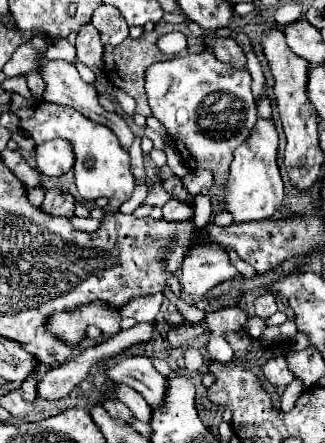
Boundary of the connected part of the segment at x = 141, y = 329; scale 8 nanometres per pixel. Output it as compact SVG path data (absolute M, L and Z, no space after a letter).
M141 322L141 324L135 324L135 326L129 328L129 330L121 330L119 334L111 336L109 340L105 340L105 342L93 346L93 348L83 350L77 358L73 358L73 360L69 360L69 362L63 362L63 364L59 364L59 366L55 366L55 368L51 368L51 370L47 370L45 376L41 378L41 382L37 384L37 394L39 394L41 398L45 398L45 400L59 400L59 398L67 396L75 386L79 386L79 384L87 378L89 370L91 370L95 364L99 364L99 362L103 362L105 358L111 358L111 356L115 356L115 354L121 354L123 350L127 350L127 348L131 348L131 346L135 346L135 344L149 342L151 336L153 336L153 330L155 330L155 322Z

